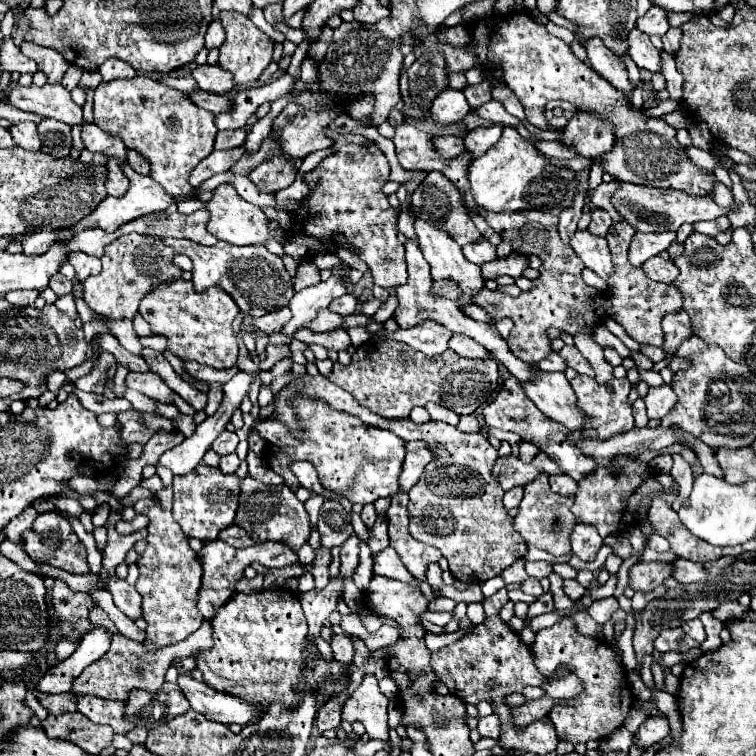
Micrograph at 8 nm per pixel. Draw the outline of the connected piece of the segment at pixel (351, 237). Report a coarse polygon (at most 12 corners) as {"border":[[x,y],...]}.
{"border":[[337,134],[333,154],[303,176],[283,250],[297,264],[357,246],[397,308],[407,282],[397,212],[381,186],[383,152]]}

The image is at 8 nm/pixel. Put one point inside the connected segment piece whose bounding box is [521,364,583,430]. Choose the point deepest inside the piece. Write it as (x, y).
(551, 392)

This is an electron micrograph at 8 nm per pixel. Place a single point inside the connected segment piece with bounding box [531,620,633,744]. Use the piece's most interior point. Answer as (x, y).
(604, 703)

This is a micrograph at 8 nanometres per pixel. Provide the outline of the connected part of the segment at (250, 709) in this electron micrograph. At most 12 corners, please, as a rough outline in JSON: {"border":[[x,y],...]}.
{"border":[[181,674],[177,684],[211,722],[245,726],[263,714],[257,704]]}

